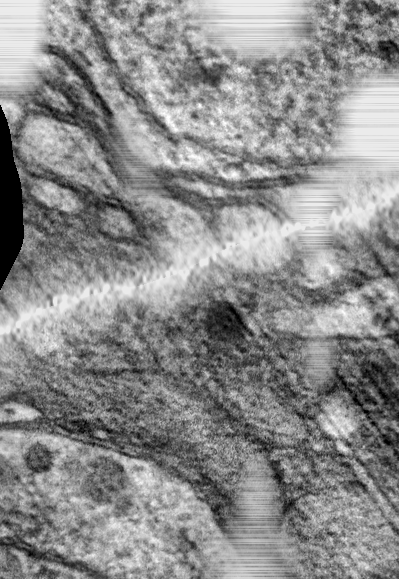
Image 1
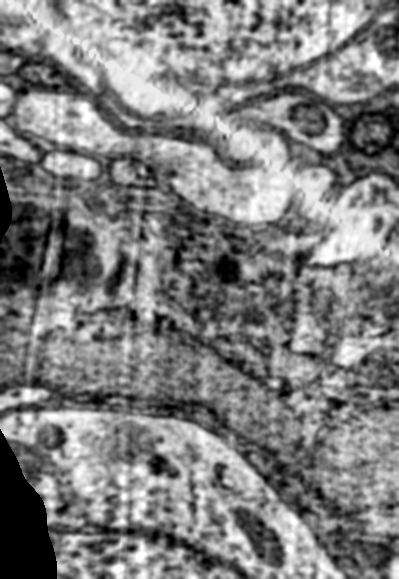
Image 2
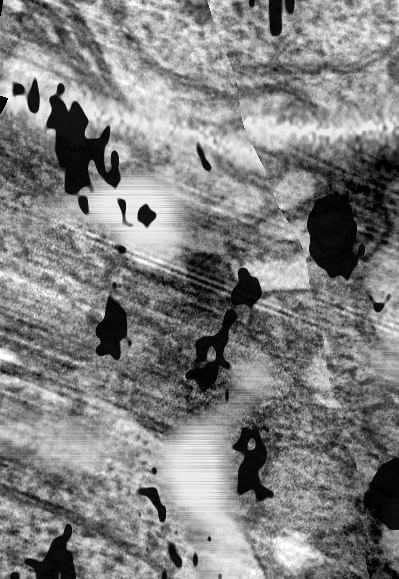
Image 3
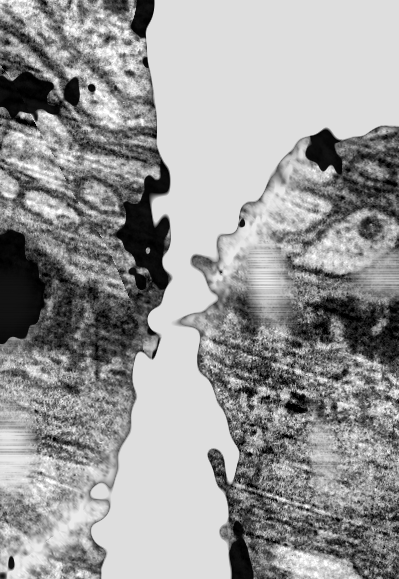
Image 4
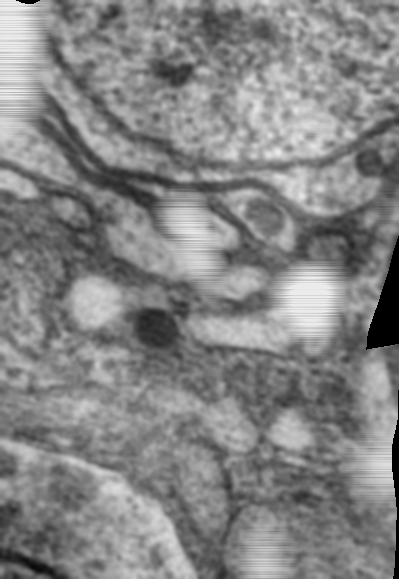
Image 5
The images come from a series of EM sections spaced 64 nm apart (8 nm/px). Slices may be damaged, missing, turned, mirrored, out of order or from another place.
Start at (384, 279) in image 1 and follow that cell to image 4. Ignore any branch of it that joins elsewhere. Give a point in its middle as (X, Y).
(367, 234)

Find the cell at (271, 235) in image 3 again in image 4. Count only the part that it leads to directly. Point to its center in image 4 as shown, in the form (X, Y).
(296, 213)

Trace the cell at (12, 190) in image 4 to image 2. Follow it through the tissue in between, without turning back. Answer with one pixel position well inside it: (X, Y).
(0, 137)

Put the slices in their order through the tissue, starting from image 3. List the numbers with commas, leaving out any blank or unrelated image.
3, 5, 1, 2, 4

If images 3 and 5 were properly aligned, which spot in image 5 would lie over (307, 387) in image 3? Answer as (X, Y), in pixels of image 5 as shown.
(272, 444)

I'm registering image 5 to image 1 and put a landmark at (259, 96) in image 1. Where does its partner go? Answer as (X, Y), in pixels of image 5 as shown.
(220, 98)

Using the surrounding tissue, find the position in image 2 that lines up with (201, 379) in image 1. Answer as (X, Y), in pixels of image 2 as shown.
(206, 336)

